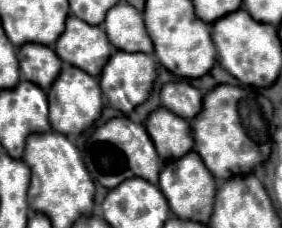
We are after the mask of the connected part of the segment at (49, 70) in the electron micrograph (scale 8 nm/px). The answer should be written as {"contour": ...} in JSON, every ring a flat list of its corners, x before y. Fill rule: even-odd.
{"contour":[[26,43,18,47,16,55,20,61,22,77,30,83,38,83,38,87,48,91,50,83,54,83,54,75,58,75,62,69,62,61,58,55,54,55,54,49,38,43]]}

